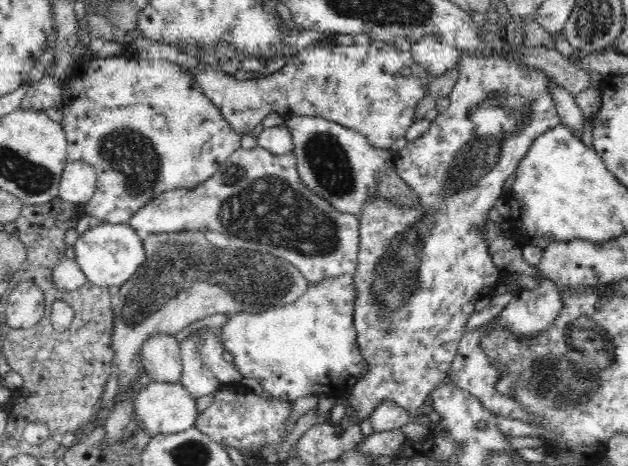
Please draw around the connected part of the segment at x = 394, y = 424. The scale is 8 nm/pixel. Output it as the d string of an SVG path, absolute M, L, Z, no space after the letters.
M386 399L371 413L369 422L373 431L382 433L382 431L394 431L412 424L416 422L416 416L396 405L394 401Z

